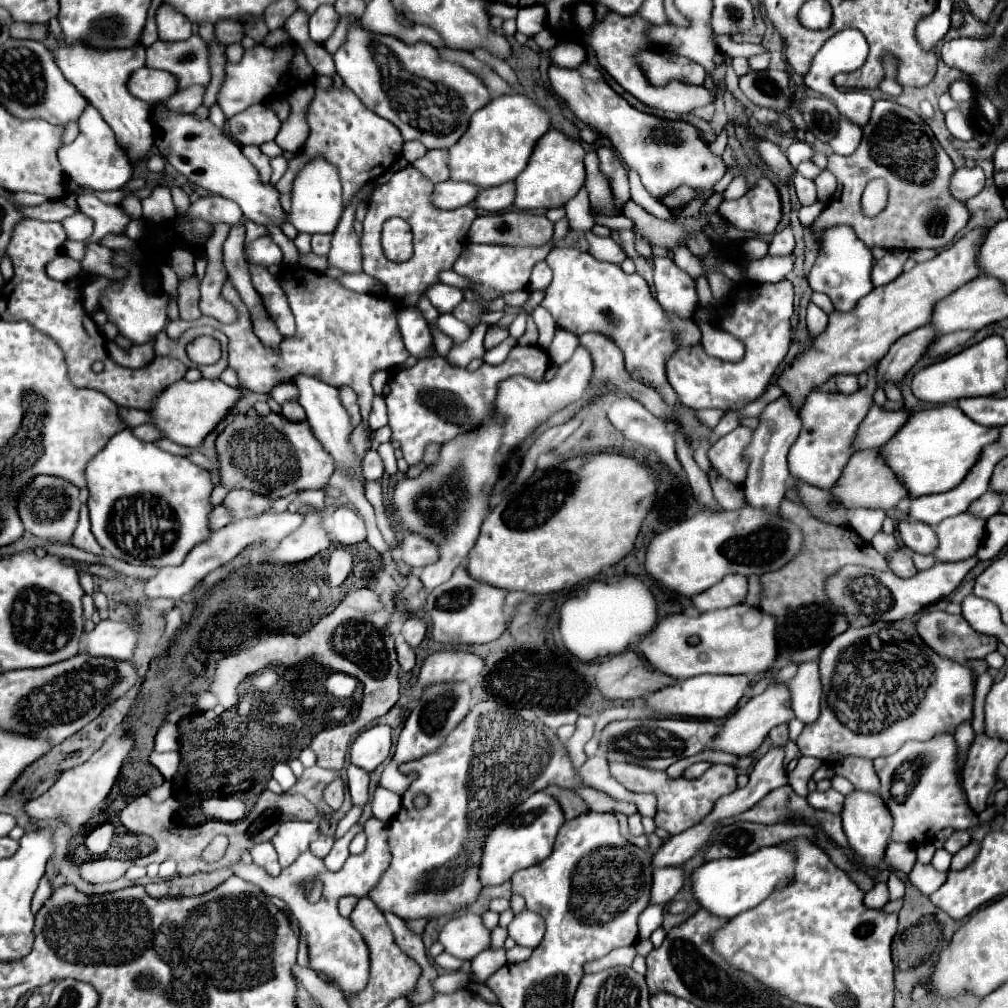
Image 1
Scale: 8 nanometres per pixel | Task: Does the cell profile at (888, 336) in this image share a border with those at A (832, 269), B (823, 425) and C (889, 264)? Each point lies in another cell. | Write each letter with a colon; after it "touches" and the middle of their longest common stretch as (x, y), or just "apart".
A: touches (856, 304)
B: touches (806, 396)
C: touches (888, 282)

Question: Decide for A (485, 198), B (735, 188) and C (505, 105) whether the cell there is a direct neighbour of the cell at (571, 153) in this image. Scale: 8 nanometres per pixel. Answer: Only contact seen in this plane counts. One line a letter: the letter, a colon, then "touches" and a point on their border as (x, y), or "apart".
A: touches (515, 194)
B: apart
C: touches (531, 155)

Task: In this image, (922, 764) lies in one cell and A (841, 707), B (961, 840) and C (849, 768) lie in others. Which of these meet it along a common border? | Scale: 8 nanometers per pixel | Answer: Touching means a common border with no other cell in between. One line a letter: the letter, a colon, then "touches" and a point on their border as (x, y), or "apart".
A: touches (912, 740)
B: touches (964, 829)
C: touches (877, 776)

